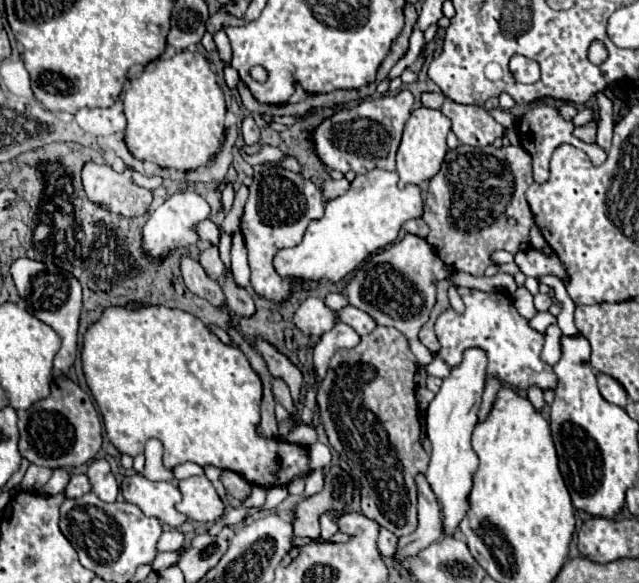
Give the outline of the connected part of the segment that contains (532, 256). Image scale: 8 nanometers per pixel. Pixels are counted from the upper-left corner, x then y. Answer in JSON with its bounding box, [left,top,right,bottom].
[515,248,567,284]

